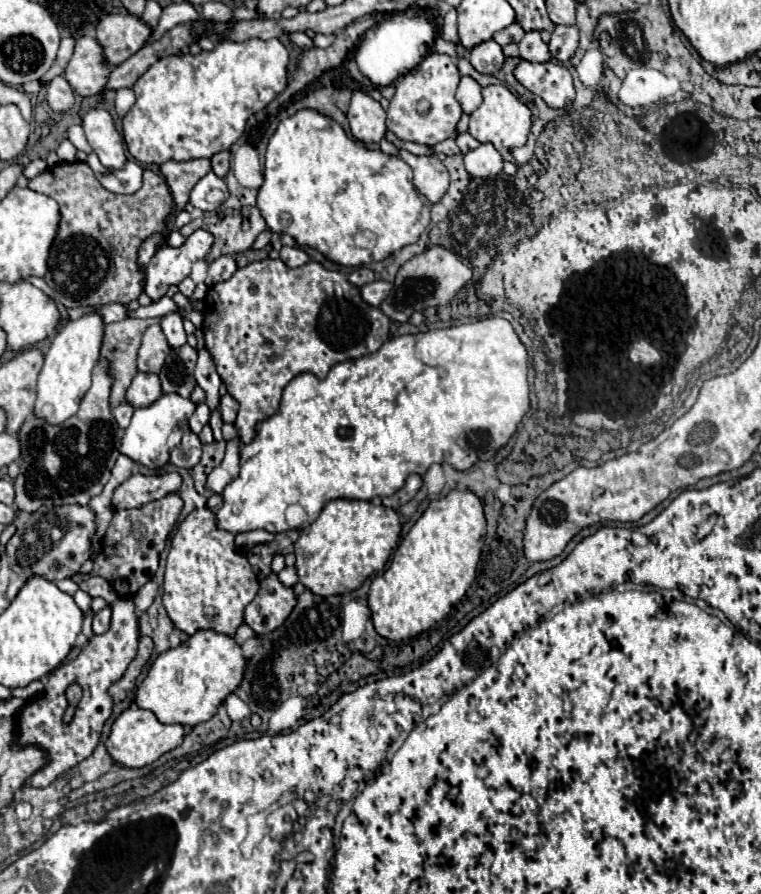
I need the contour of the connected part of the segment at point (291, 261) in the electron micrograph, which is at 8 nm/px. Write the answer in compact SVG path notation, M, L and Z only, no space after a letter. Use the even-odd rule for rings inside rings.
M282 246L280 250L280 260L290 266L290 268L298 268L302 264L306 264L310 258L302 248L290 248L290 246Z

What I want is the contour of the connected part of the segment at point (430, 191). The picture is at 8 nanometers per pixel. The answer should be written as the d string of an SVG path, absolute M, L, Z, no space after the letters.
M400 150L400 158L412 168L414 172L414 186L416 190L426 196L430 204L438 202L444 192L448 190L448 170L436 156L414 156L406 150Z

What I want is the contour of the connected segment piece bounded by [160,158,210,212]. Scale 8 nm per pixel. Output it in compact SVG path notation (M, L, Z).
M196 158L190 162L162 162L160 166L162 176L166 178L174 202L176 202L176 212L184 210L186 202L188 202L188 194L194 188L194 184L210 172L210 160L208 158Z

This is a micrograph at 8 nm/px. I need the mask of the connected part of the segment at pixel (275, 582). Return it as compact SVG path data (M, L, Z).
M272 572L260 582L256 598L246 606L244 622L258 634L270 634L290 616L296 606L296 594L292 588L284 586Z

